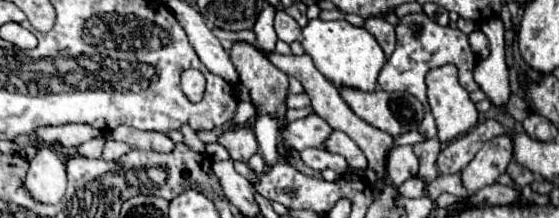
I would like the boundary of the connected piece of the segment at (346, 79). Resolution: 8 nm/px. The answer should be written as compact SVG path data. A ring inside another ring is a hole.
M312 19L302 31L304 53L310 55L316 69L336 87L350 87L360 91L374 91L378 75L386 63L386 55L376 39L364 29L348 21L320 21Z

